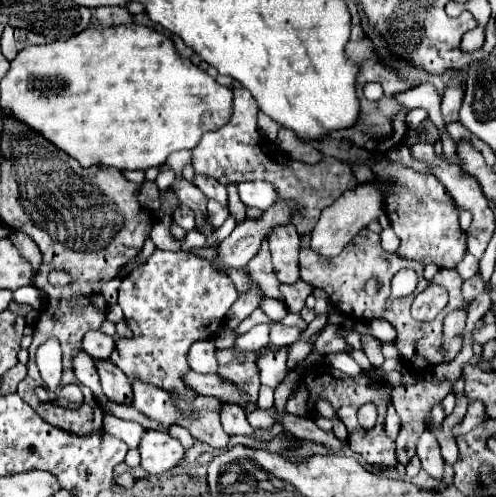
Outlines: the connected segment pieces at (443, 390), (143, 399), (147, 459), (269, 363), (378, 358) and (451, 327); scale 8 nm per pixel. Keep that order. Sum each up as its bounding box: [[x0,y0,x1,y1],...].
[[391,379,451,465],[133,381,181,425],[139,431,185,475],[259,346,290,389],[363,335,383,369],[443,311,467,363]]

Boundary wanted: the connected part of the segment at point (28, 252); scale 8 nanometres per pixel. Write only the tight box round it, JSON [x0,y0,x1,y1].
[9,231,41,271]

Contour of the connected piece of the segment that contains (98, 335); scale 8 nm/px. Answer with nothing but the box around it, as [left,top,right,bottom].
[83,331,115,361]

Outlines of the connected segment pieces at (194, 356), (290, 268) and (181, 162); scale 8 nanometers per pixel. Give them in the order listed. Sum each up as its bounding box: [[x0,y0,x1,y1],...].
[[187,339,217,373],[269,225,301,283],[167,149,191,173]]

